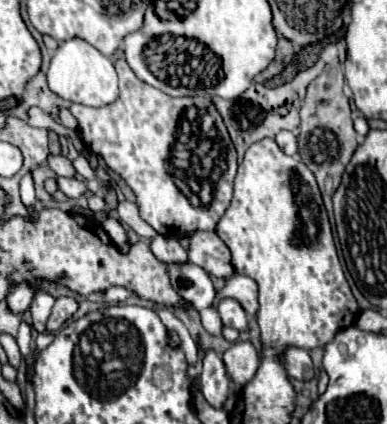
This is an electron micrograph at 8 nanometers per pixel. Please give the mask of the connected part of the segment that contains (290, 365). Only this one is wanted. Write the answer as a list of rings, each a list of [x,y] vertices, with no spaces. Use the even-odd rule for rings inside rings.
[[[288,349],[286,351],[286,357],[284,357],[284,363],[286,363],[286,369],[288,369],[288,375],[298,379],[298,381],[310,381],[314,379],[314,363],[308,355],[308,351],[304,349]]]

